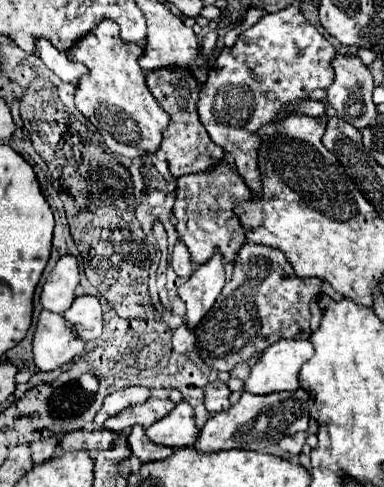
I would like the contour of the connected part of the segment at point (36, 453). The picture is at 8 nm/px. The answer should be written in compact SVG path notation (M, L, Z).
M48 437L44 441L34 441L30 443L30 451L32 451L32 461L40 463L40 461L48 461L50 457L54 457L58 447L58 439L56 437Z

